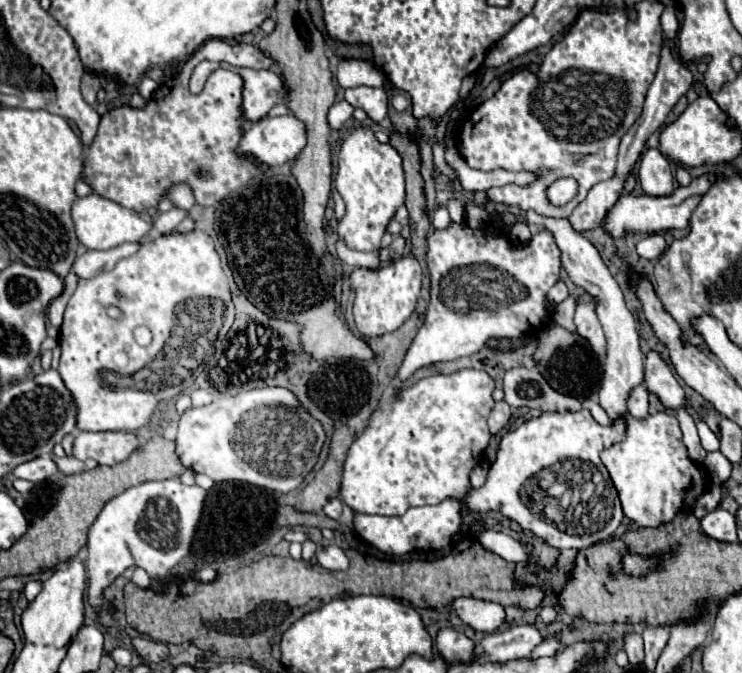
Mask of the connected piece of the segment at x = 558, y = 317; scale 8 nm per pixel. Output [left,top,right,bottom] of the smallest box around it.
[554,297,576,333]

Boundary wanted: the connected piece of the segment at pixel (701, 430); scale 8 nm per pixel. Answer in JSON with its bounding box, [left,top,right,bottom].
[686,407,720,452]

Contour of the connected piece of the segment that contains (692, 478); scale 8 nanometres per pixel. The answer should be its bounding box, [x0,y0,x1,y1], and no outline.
[600,411,708,527]

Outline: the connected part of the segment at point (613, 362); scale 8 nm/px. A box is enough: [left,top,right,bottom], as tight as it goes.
[526,213,644,417]

